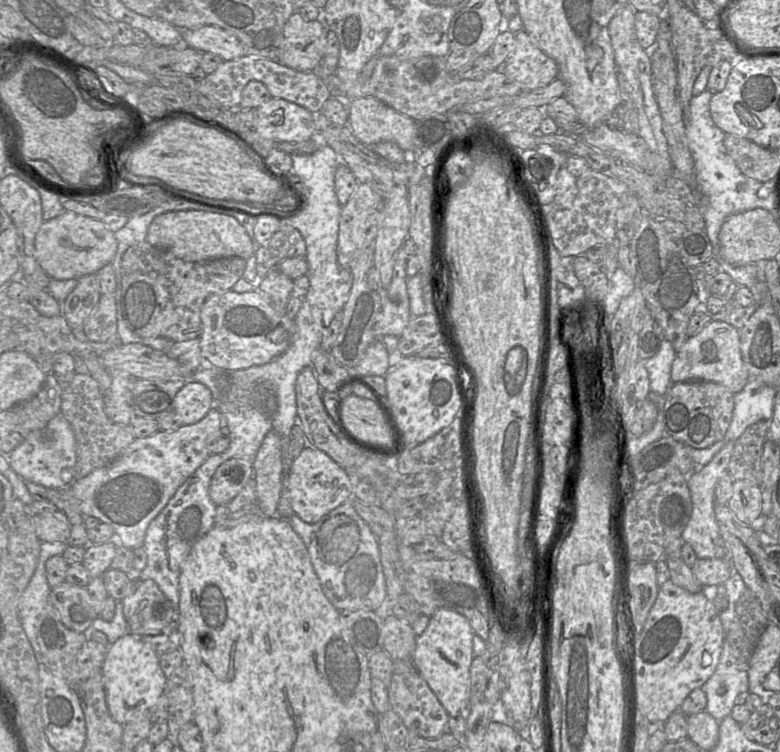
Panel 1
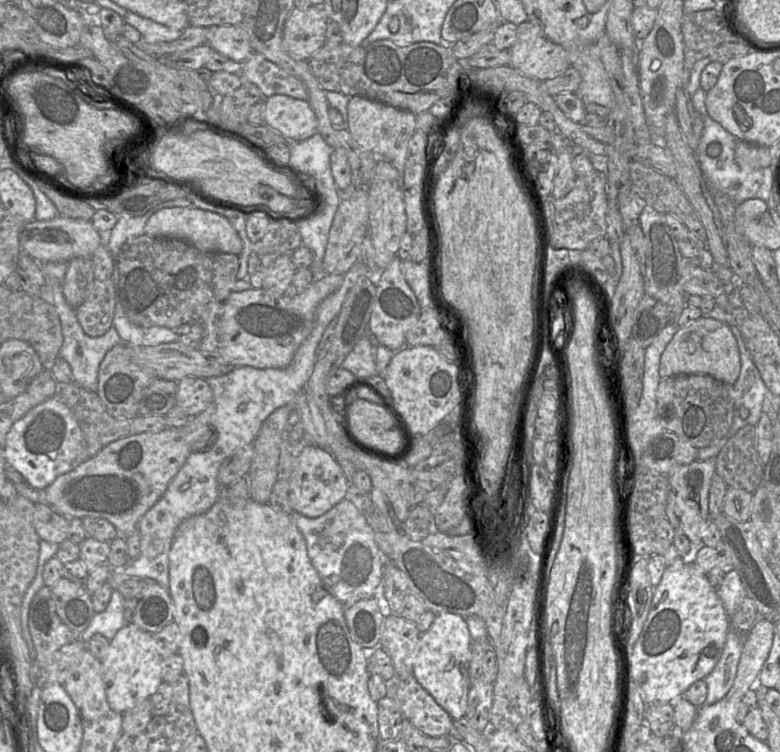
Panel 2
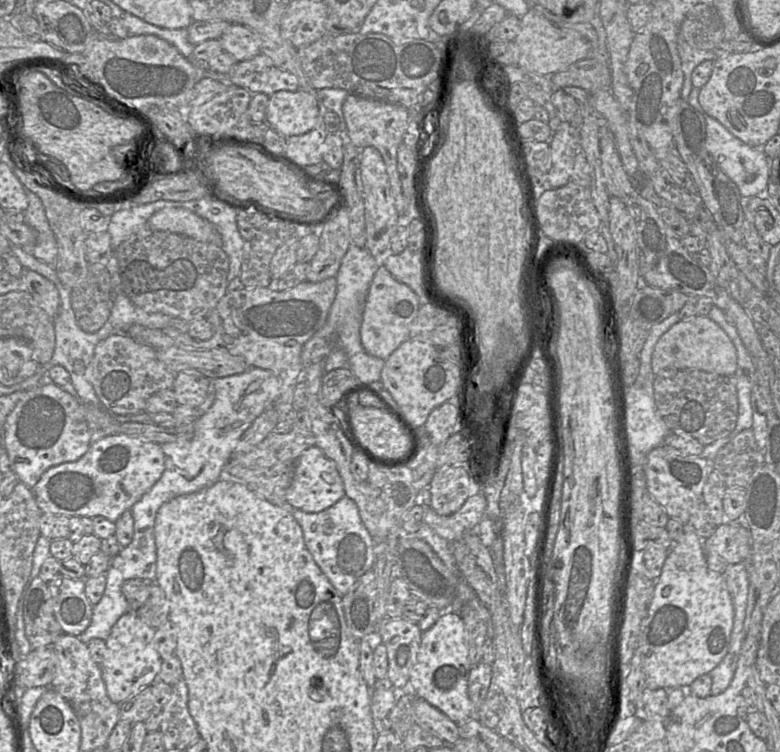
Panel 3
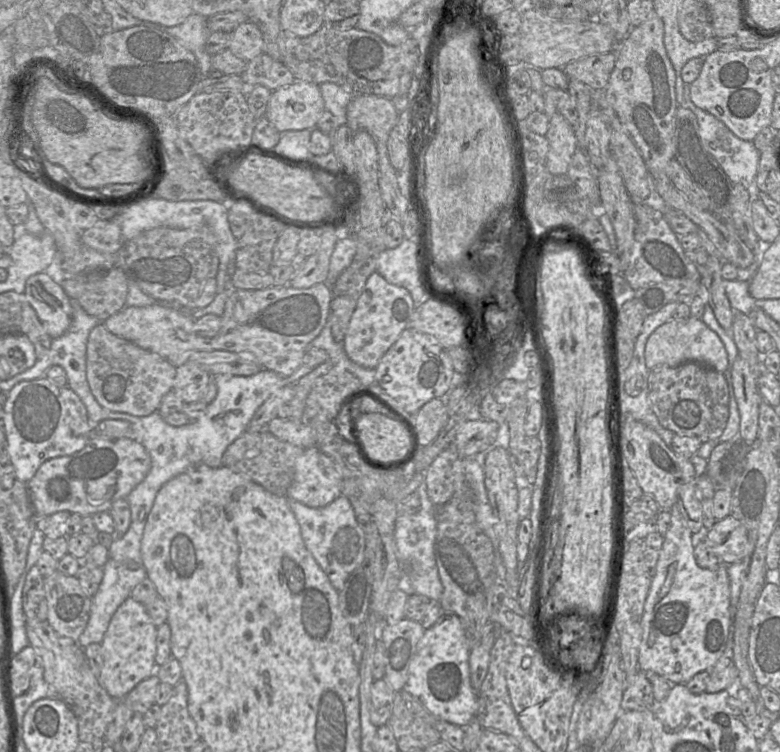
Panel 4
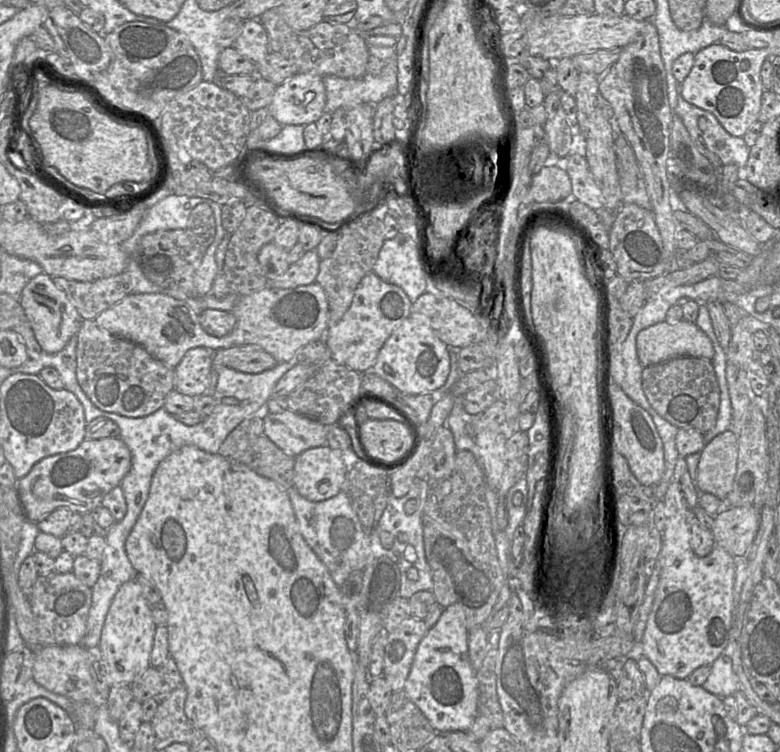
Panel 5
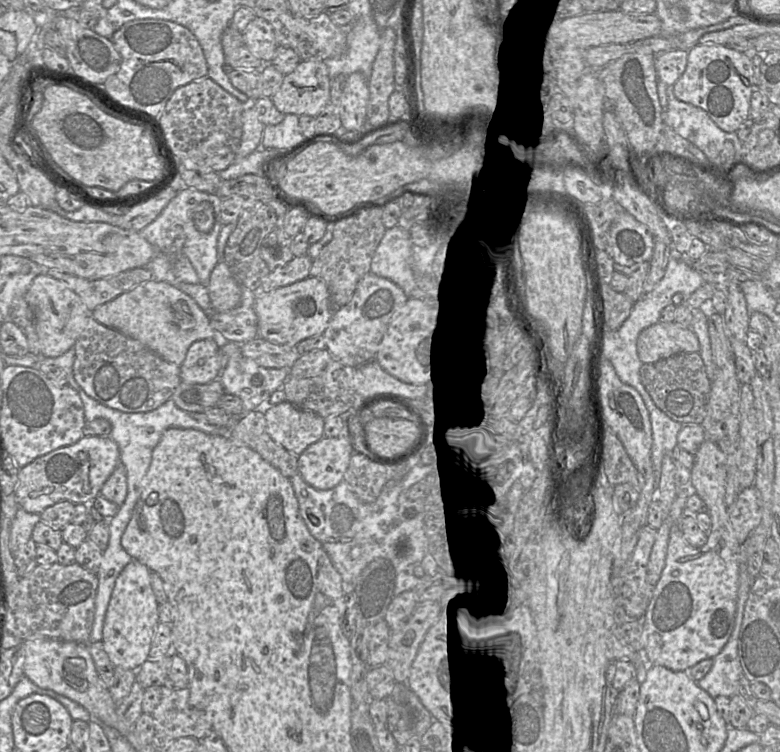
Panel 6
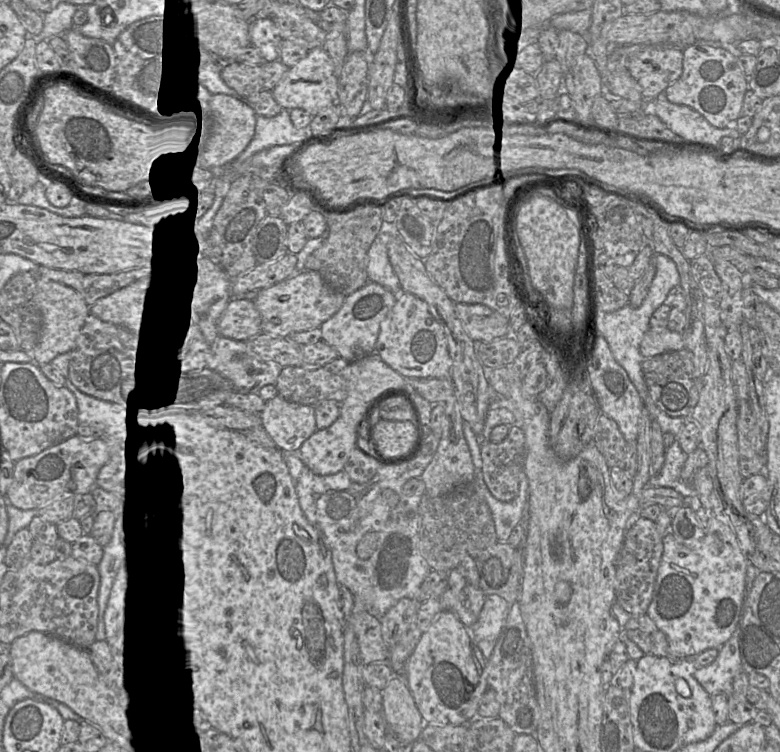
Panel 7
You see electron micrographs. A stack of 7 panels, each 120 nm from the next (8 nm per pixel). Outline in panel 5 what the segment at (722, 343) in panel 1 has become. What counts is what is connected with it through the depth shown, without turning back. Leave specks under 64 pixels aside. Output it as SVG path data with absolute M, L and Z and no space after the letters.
M684 320L675 324L663 321L641 330L636 338L636 348L643 368L675 357L688 356L711 360L714 356L714 348L708 336L695 323Z

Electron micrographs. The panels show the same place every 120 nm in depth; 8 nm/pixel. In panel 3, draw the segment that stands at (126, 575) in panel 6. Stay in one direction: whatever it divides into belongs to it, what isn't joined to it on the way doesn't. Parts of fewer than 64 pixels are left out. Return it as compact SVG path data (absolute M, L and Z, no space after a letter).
M131 611L123 614L114 624L106 642L105 657L101 665L102 678L110 699L120 704L138 694L158 679L162 658L156 649L156 629L143 622Z

